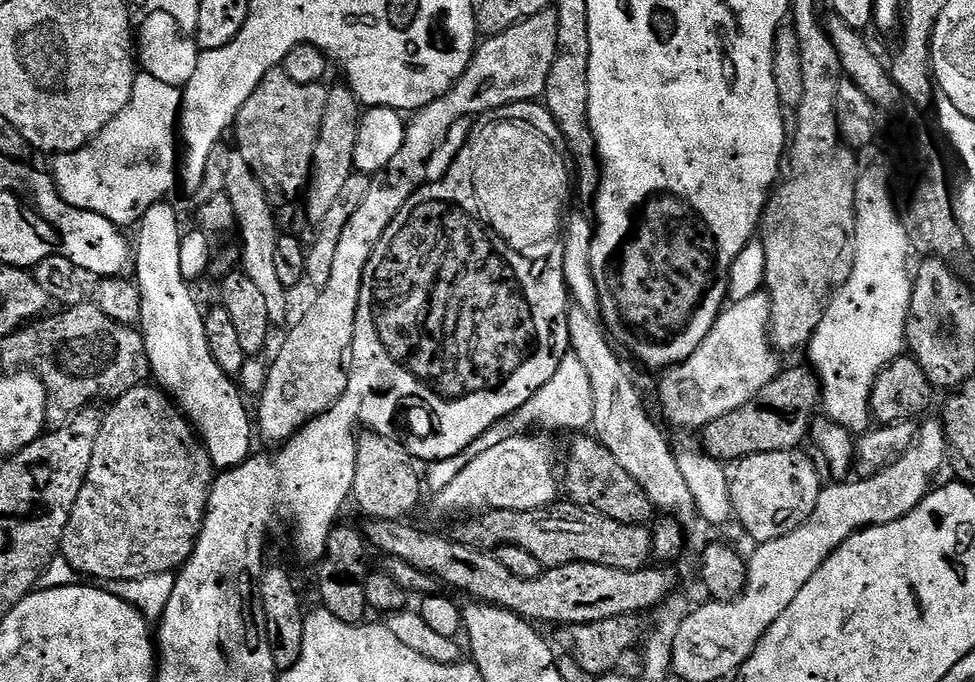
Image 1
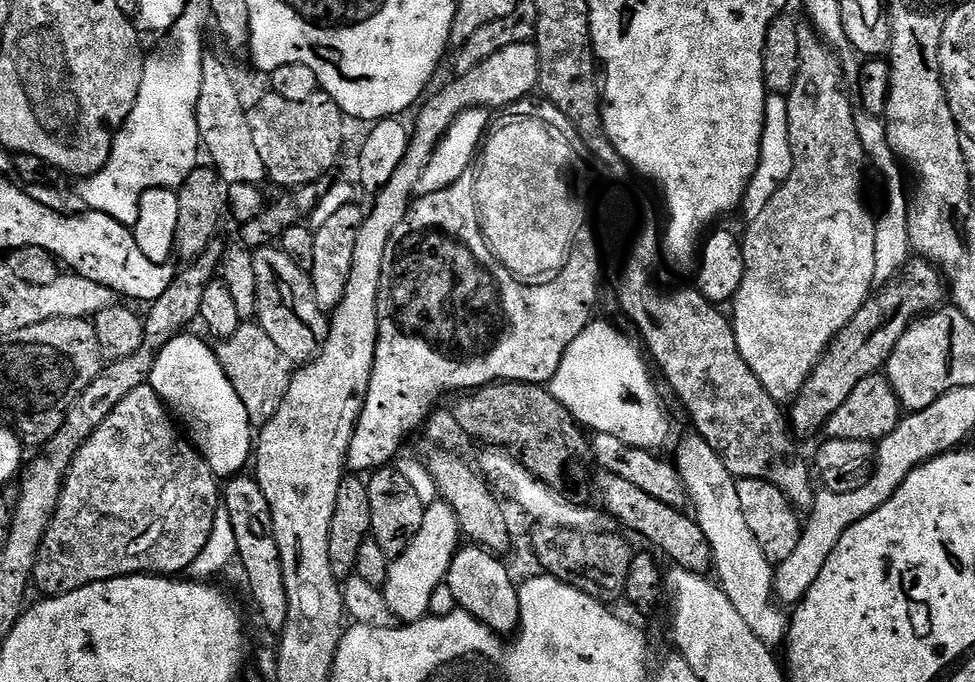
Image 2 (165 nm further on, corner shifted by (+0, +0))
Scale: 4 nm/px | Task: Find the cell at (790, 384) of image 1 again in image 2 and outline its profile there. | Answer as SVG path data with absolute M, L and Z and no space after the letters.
M912 258L912 261L901 263L900 271L896 275L883 281L868 297L868 301L854 314L854 318L837 334L828 344L824 356L816 364L816 369L808 375L802 390L797 394L794 403L790 408L790 428L797 437L812 436L816 431L823 429L827 425L830 414L850 398L850 393L854 391L854 386L862 382L862 378L875 376L887 365L890 354L894 346L898 346L898 338L906 334L906 330L912 321L918 316L923 316L932 311L933 308L939 308L946 300L946 284L940 274L940 269L934 264L929 264L927 260Z

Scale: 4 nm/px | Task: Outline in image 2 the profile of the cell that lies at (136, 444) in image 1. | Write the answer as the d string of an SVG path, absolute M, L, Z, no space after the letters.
M146 383L138 386L138 390L126 394L126 398L122 398L122 402L118 402L118 406L114 406L114 410L110 410L110 414L104 419L102 426L95 428L87 442L76 451L68 473L64 476L64 485L60 491L56 513L52 515L52 526L46 530L40 553L36 559L35 587L40 587L44 591L41 593L45 597L61 596L62 594L70 594L87 584L113 580L119 576L155 574L175 577L177 574L187 573L190 564L194 562L198 554L202 553L203 547L209 541L211 530L214 527L214 514L217 513L221 502L222 488L218 483L218 478L210 470L207 462L201 458L196 445L178 427L177 421L170 415L169 409L161 400L160 395L152 389L151 384Z

